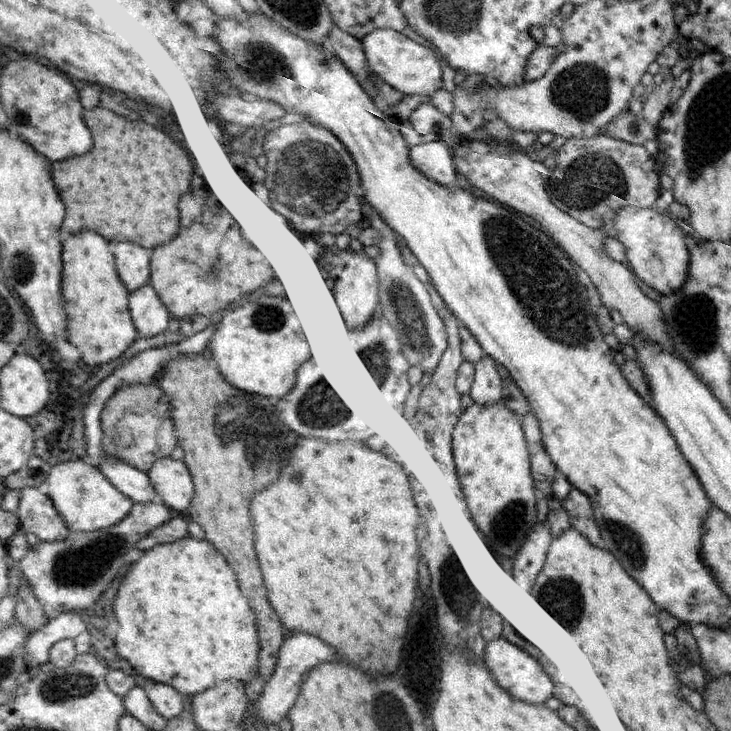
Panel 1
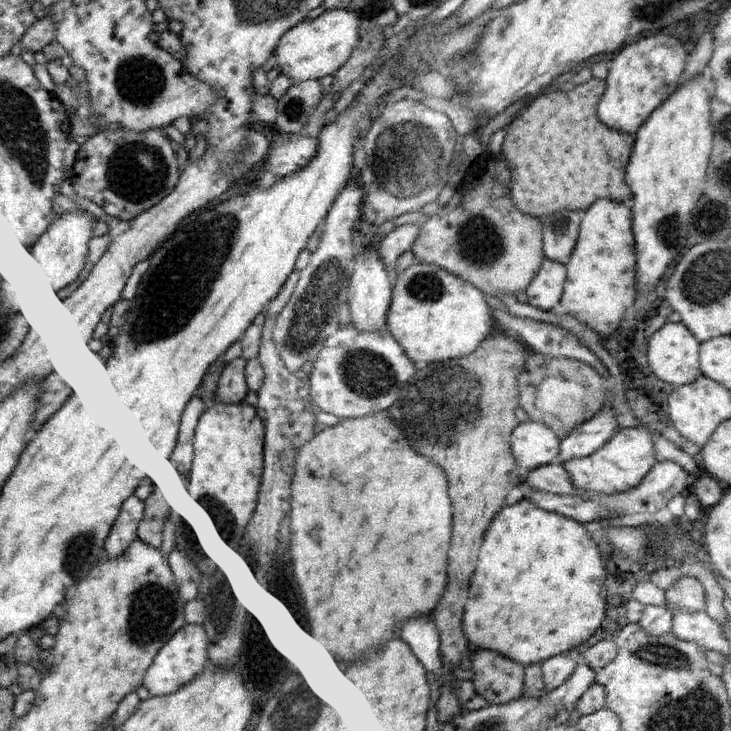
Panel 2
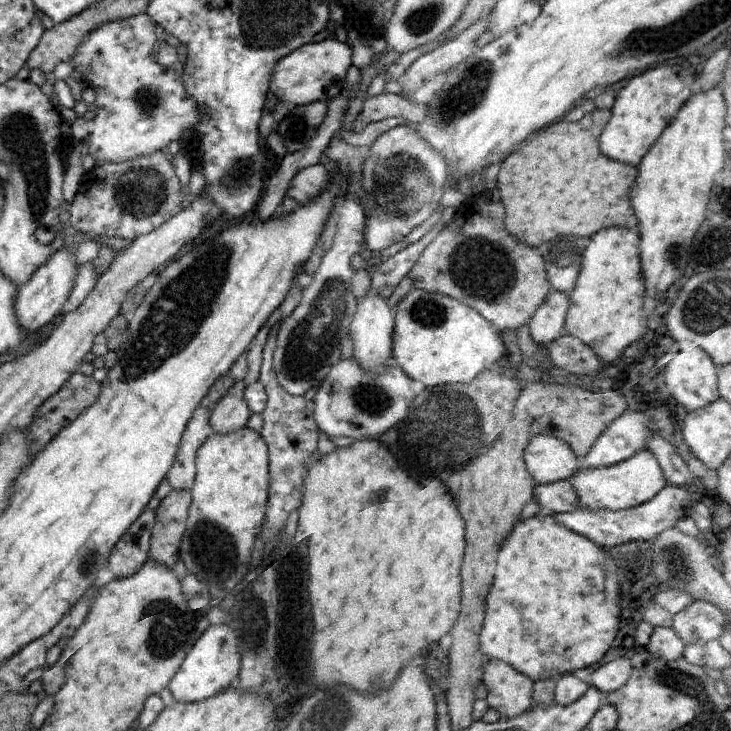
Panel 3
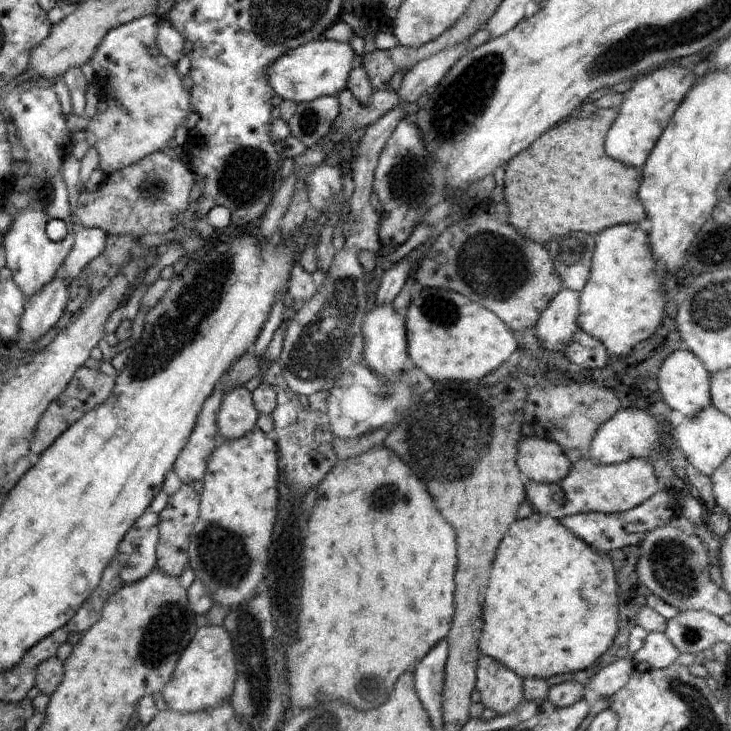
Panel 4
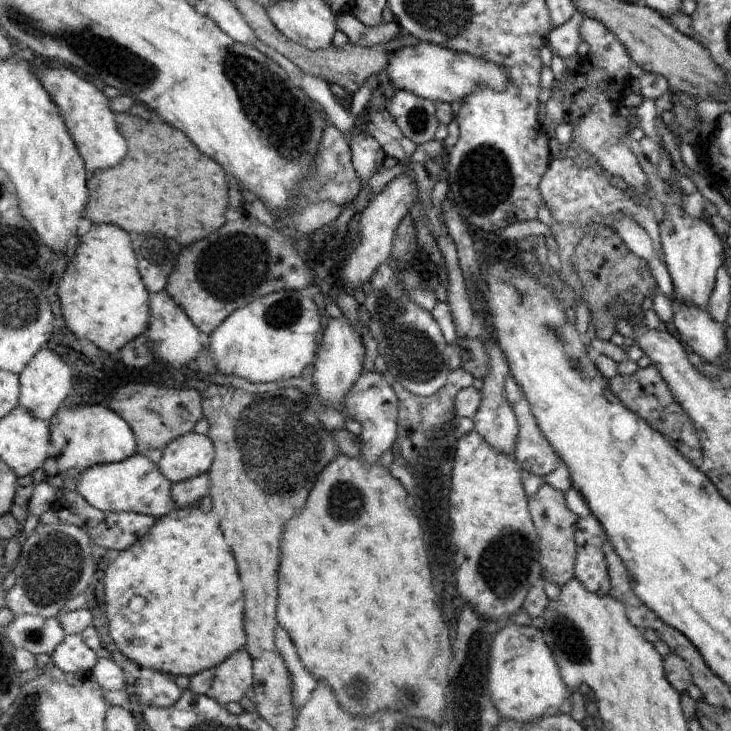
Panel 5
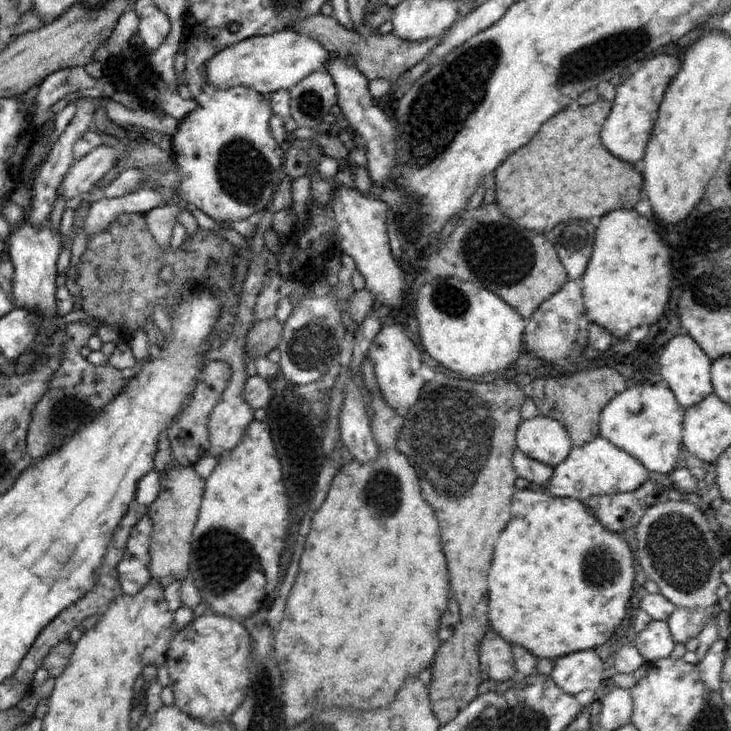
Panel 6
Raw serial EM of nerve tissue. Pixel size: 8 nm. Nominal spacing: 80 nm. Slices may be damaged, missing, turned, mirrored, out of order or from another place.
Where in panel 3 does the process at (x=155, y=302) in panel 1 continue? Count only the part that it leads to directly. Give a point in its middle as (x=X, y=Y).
(x=549, y=323)

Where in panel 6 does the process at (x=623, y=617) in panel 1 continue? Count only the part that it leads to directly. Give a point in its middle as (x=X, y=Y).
(x=88, y=721)

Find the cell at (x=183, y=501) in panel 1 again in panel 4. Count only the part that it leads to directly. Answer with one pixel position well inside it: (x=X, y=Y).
(x=540, y=461)

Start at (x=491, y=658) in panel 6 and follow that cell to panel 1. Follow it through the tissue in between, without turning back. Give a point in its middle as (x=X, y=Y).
(x=220, y=708)

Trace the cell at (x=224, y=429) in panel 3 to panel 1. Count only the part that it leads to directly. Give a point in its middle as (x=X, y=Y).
(x=486, y=387)

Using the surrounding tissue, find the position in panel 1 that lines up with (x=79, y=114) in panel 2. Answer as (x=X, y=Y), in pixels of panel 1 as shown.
(x=645, y=123)

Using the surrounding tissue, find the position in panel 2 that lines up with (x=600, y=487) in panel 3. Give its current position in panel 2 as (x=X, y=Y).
(x=587, y=467)

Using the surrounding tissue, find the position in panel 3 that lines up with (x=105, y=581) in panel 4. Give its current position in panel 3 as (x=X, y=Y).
(x=97, y=585)

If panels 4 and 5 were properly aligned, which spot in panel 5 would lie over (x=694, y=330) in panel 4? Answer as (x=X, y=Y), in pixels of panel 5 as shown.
(x=36, y=330)

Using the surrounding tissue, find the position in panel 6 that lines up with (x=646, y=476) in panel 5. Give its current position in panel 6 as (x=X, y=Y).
(x=82, y=466)

